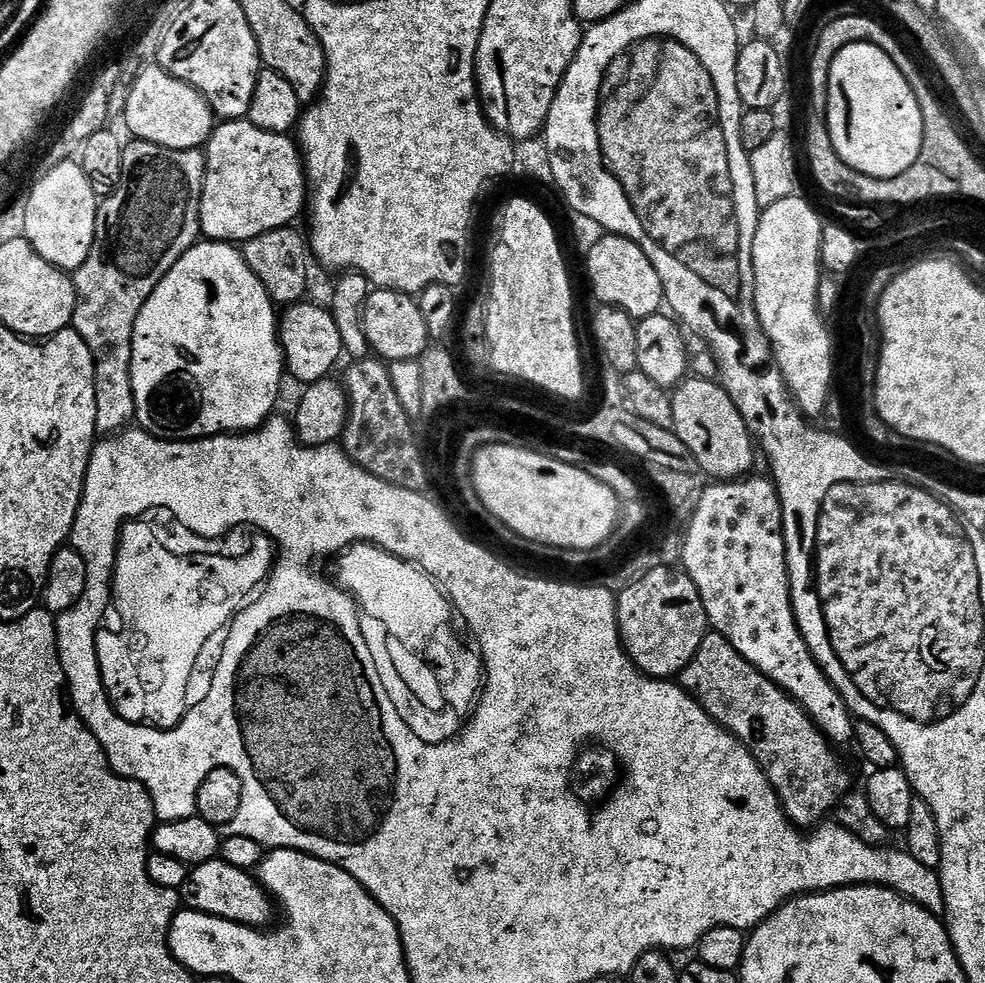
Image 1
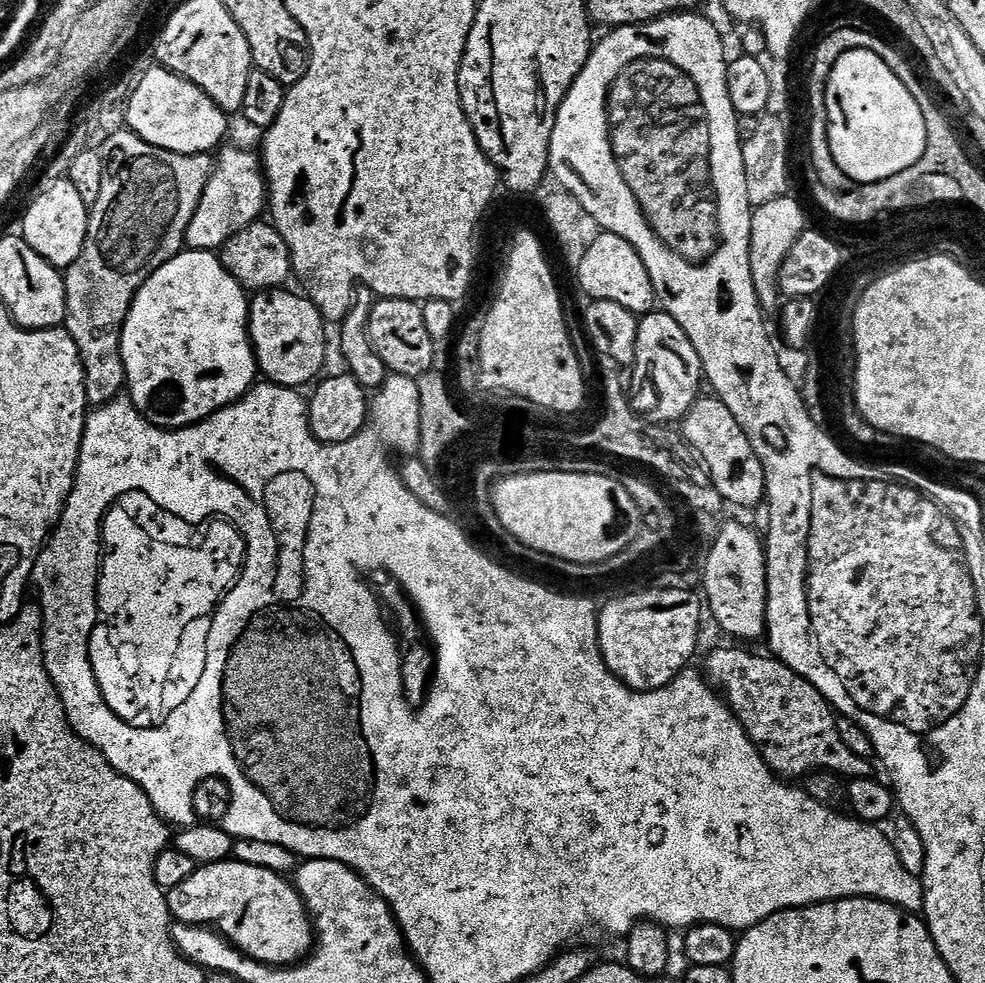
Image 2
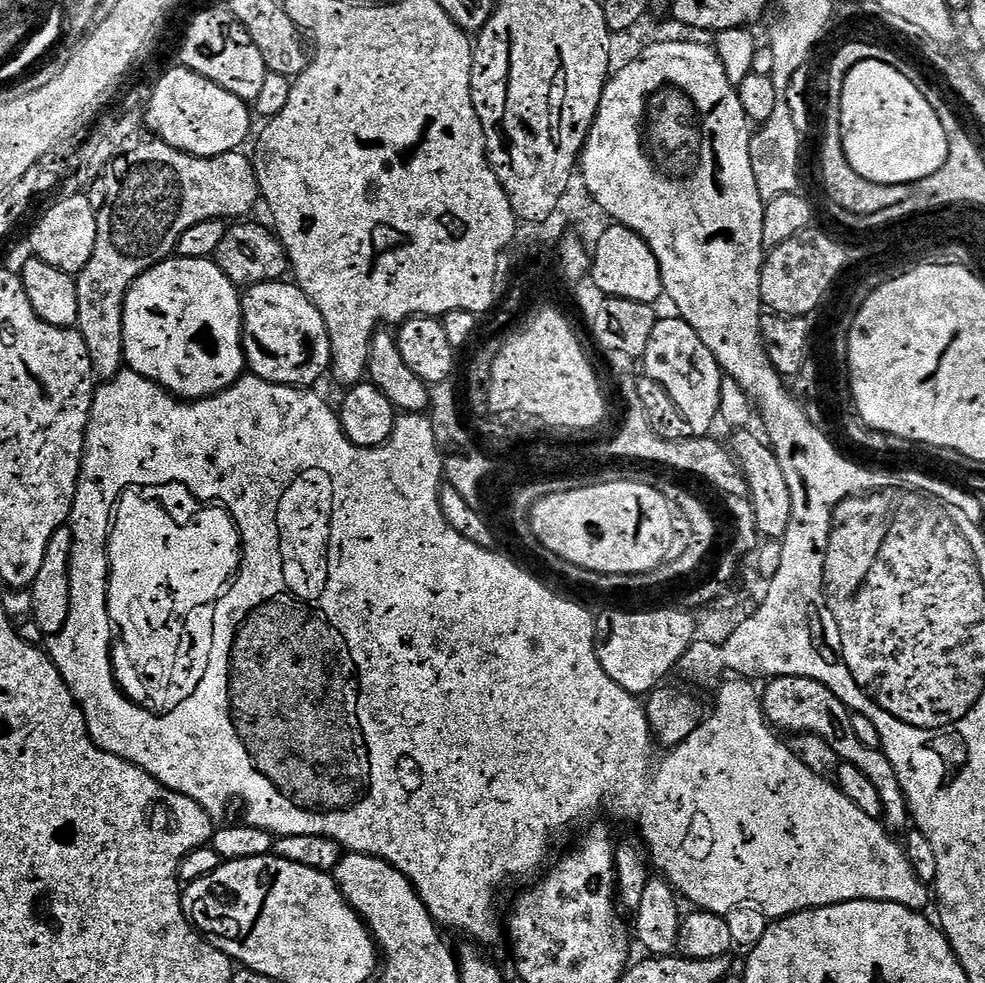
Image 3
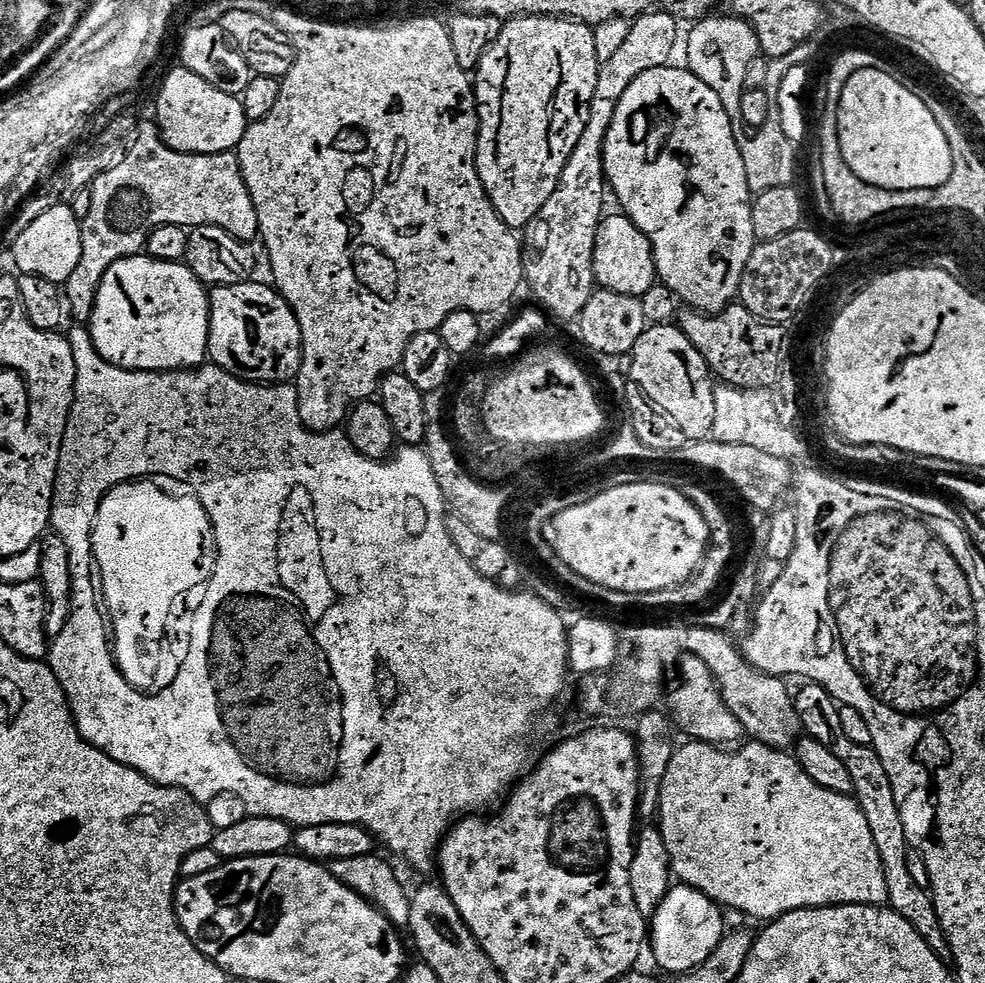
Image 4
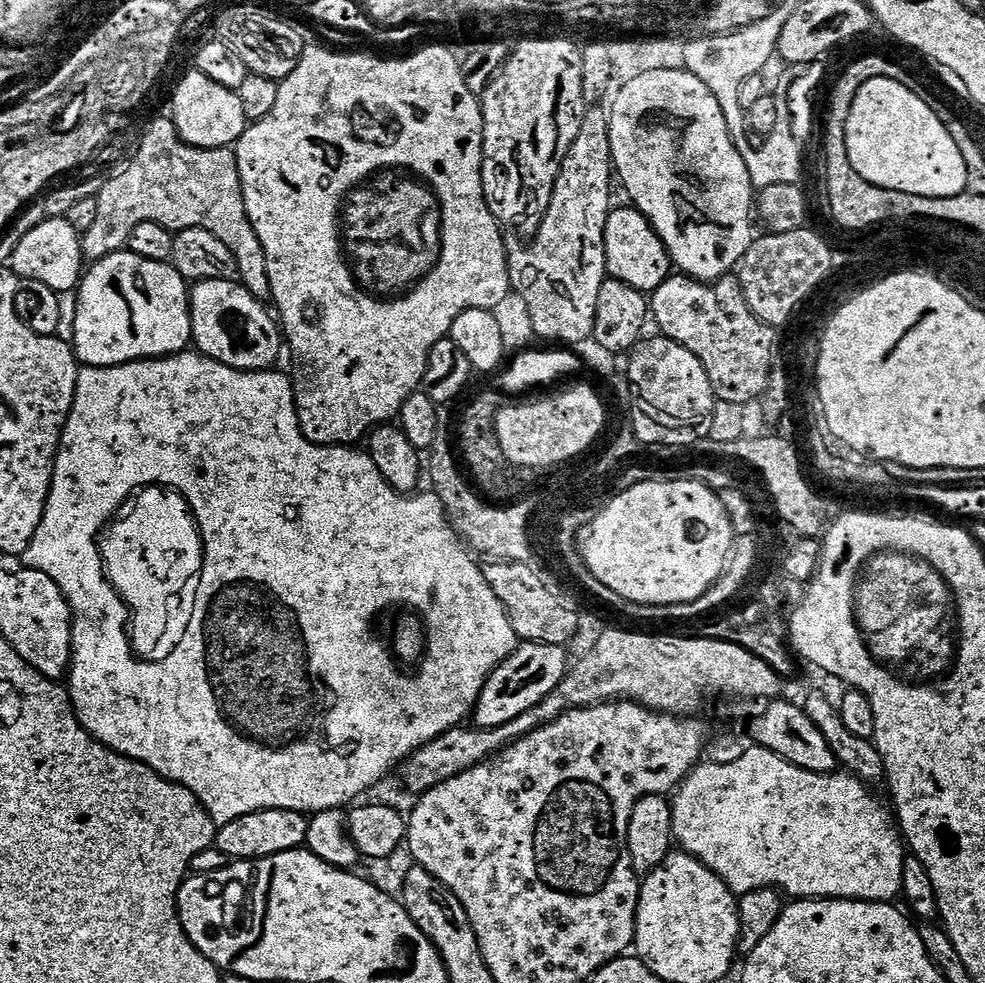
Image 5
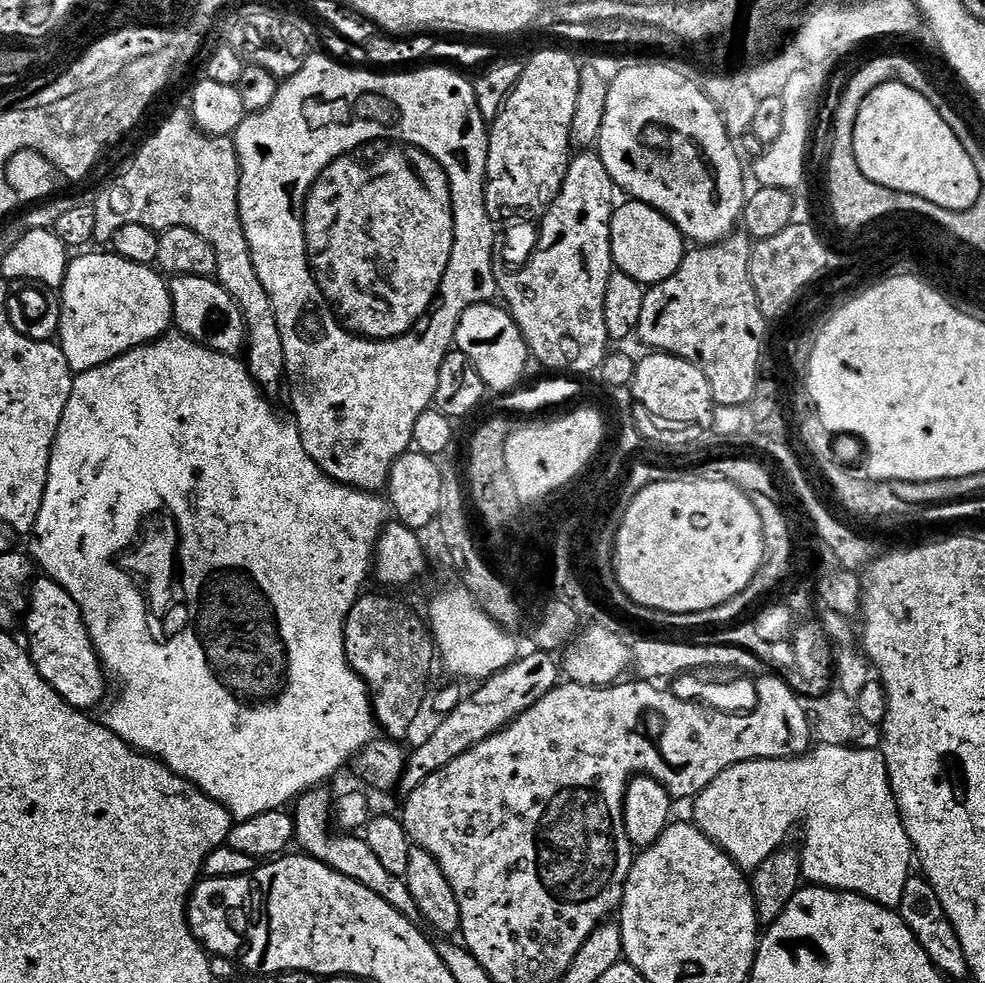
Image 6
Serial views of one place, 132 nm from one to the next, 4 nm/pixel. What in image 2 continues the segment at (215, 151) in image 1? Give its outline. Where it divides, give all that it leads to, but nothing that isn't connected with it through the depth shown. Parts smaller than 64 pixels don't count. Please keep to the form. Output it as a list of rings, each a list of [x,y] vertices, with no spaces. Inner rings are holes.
[[[228,148],[221,154],[215,165],[212,178],[209,180],[198,210],[190,222],[186,233],[186,244],[189,249],[198,252],[211,252],[223,248],[224,243],[234,234],[257,223],[265,215],[269,203],[268,181],[259,167],[258,156],[244,148]]]

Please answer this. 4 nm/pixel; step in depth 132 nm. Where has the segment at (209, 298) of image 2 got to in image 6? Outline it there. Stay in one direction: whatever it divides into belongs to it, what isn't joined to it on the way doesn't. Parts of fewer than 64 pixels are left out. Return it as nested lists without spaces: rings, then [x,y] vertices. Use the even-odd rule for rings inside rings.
[[[92,250],[85,251],[83,254],[85,256],[80,256],[71,261],[69,263],[68,269],[66,270],[66,278],[64,279],[64,285],[61,286],[61,288],[58,289],[60,293],[60,331],[58,333],[58,343],[60,345],[60,348],[64,351],[66,354],[66,362],[68,365],[71,366],[73,373],[79,374],[81,372],[89,372],[91,368],[97,368],[98,366],[102,366],[103,364],[108,364],[112,360],[116,360],[121,356],[122,354],[126,354],[130,350],[134,350],[135,348],[140,348],[143,346],[143,344],[150,344],[154,340],[161,339],[173,327],[174,321],[172,319],[172,295],[170,294],[170,290],[168,289],[169,281],[165,279],[163,275],[155,267],[146,265],[146,264],[135,264],[134,262],[126,262],[126,258],[122,258],[121,256],[113,254],[111,251],[108,250],[96,250],[100,252],[90,252]]]

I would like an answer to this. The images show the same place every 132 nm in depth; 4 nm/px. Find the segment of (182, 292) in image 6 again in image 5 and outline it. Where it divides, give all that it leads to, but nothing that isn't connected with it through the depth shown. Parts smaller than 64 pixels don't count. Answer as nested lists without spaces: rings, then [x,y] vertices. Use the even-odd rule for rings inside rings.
[[[236,280],[195,281],[190,288],[188,305],[192,319],[192,344],[201,356],[209,356],[239,372],[266,372],[277,367],[280,348],[282,352],[282,329],[269,305],[254,298],[254,294],[250,294],[250,290],[246,290],[243,284]]]

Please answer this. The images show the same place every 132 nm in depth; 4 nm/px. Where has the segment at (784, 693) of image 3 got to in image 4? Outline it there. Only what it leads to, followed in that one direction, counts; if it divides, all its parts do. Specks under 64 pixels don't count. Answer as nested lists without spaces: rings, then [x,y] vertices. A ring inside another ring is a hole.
[[[808,682],[803,686],[805,688],[800,693],[797,691],[794,696],[796,709],[800,715],[800,727],[811,739],[822,742],[822,746],[826,746],[834,754],[838,754],[838,758],[842,758],[842,766],[846,766],[846,770],[850,770],[854,799],[863,810],[863,816],[867,820],[867,825],[870,826],[883,866],[889,907],[914,926],[940,960],[951,961],[952,948],[941,928],[936,904],[929,891],[914,881],[907,867],[906,854],[910,845],[905,836],[905,826],[902,825],[900,807],[894,798],[894,786],[890,786],[890,774],[886,774],[886,766],[882,766],[882,758],[878,758],[875,748],[859,745],[846,738],[839,717],[841,705],[822,685]]]

